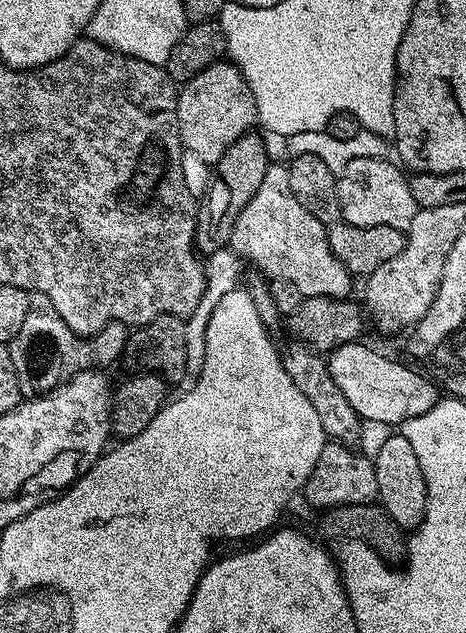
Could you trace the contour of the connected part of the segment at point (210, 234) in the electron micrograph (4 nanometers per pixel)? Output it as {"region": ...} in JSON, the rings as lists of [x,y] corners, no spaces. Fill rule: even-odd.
{"region":[[[254,131],[245,133],[236,143],[232,143],[232,147],[228,147],[228,151],[224,151],[219,161],[213,162],[210,185],[198,206],[198,226],[194,232],[199,254],[209,255],[230,245],[230,236],[236,227],[240,211],[248,207],[248,199],[256,195],[256,190],[264,179],[268,164],[266,145],[256,134]]]}

